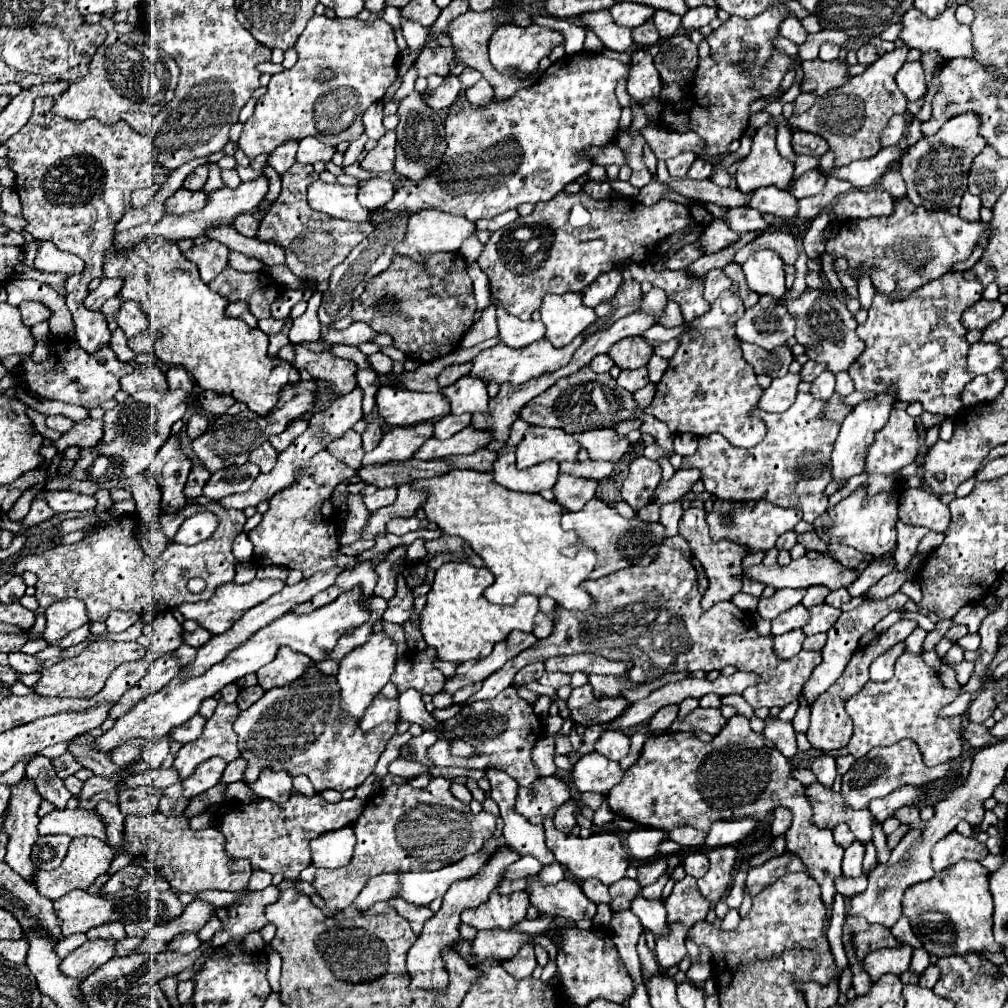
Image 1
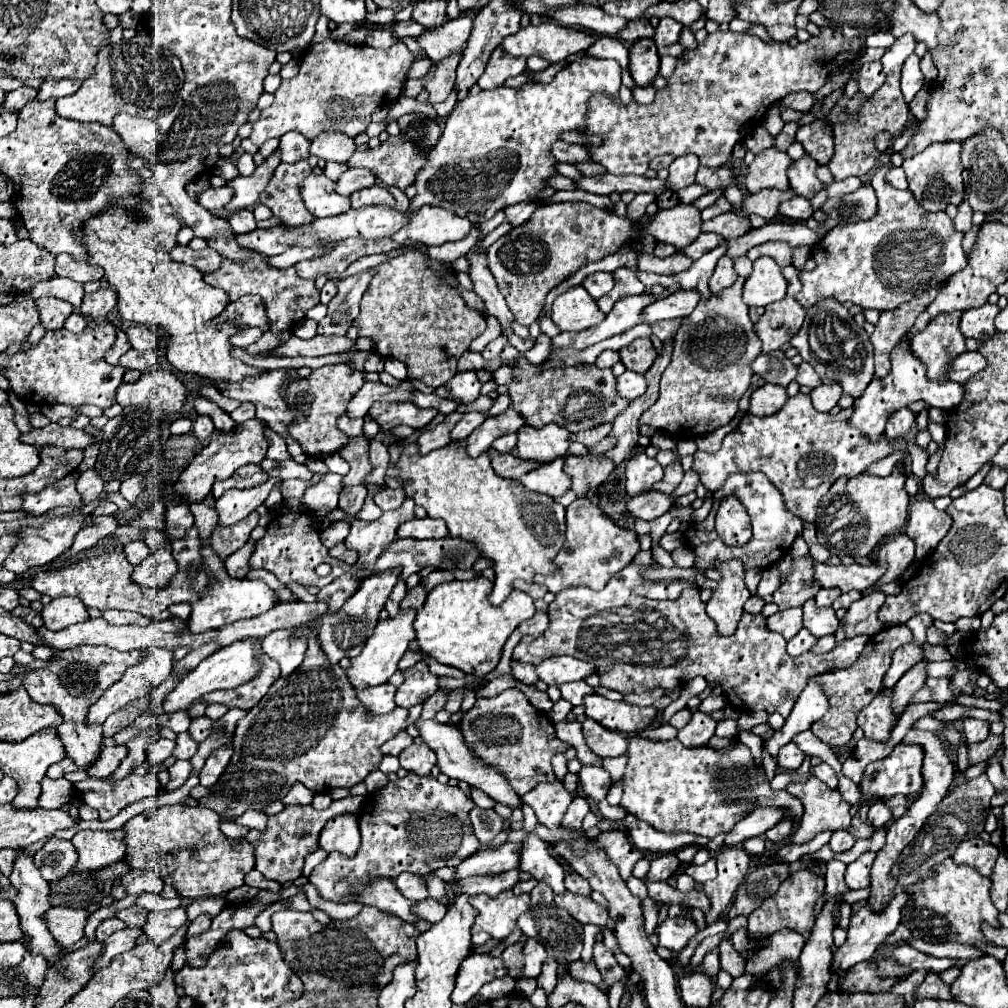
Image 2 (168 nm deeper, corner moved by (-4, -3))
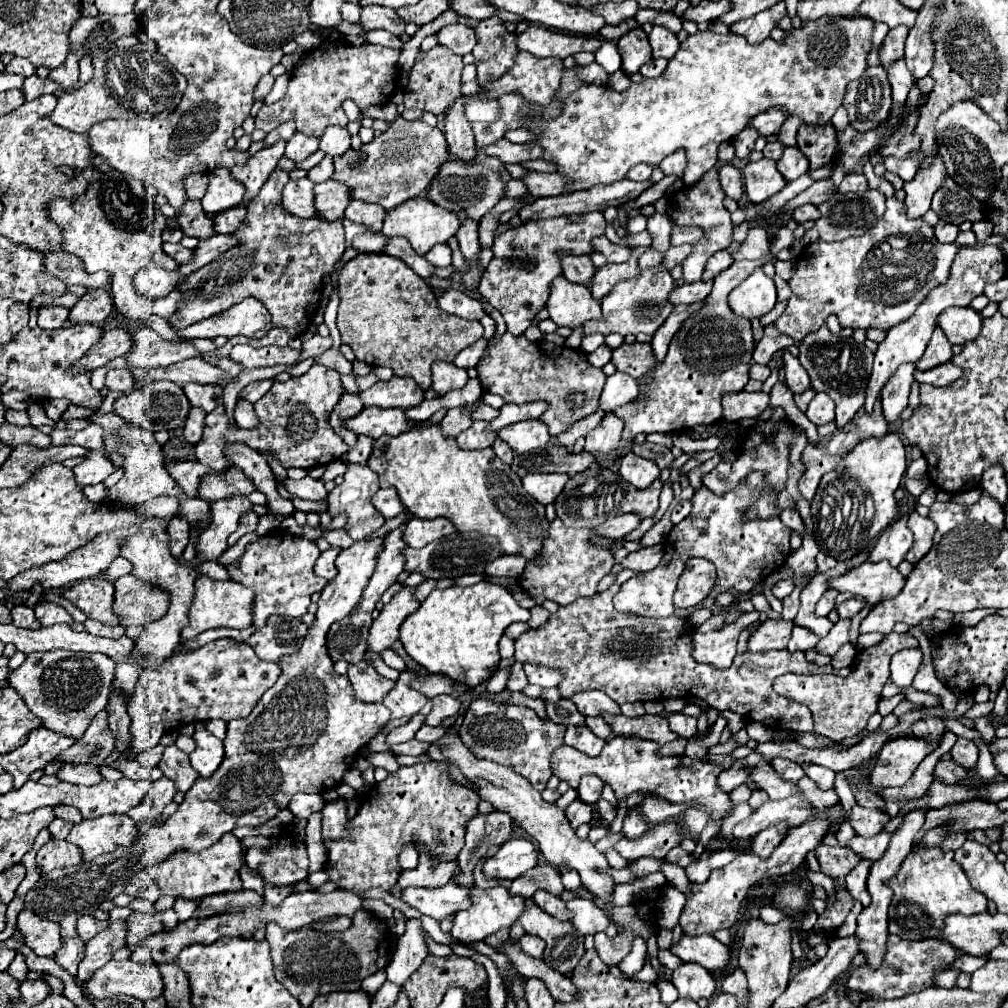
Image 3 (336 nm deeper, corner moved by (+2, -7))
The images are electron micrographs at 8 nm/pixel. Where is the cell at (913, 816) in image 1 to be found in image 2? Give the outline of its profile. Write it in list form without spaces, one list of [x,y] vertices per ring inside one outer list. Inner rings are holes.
[[[895,795],[893,799],[887,799],[885,801],[889,807],[891,807],[891,811],[893,811],[893,819],[899,819],[899,817],[903,817],[905,813],[907,813],[907,801],[905,801],[905,797],[903,795]]]

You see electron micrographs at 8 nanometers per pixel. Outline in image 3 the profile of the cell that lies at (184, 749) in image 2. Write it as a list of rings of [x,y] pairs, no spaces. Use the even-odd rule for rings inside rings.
[[[171,745],[171,747],[167,747],[163,751],[159,767],[161,767],[161,771],[163,771],[165,777],[175,779],[175,787],[181,793],[187,793],[189,787],[199,777],[199,773],[189,763],[189,755],[183,753],[181,749],[177,749],[177,745]]]

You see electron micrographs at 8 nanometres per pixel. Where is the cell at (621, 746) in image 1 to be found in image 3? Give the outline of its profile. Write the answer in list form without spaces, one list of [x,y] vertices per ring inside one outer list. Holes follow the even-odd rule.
[[[567,727],[565,745],[575,747],[575,749],[579,749],[585,755],[595,757],[595,755],[601,753],[605,741],[599,739],[599,737],[595,737],[589,727]]]

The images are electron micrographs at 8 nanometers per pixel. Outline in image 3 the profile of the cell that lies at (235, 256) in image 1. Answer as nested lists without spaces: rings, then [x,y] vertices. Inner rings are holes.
[[[185,201],[175,219],[185,235],[193,235],[197,239],[209,239],[213,235],[213,221],[201,209],[201,201]]]

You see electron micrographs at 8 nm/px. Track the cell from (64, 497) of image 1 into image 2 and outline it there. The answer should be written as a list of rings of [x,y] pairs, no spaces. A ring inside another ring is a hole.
[[[93,469],[81,473],[81,477],[77,481],[77,493],[81,495],[83,505],[95,503],[99,499],[101,491],[103,491],[103,479],[99,479],[99,475]]]

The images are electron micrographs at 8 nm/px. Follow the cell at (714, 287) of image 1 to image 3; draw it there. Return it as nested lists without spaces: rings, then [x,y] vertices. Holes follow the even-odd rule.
[[[727,249],[717,251],[715,255],[711,255],[711,259],[709,259],[707,265],[705,265],[703,281],[711,281],[711,279],[715,279],[715,275],[719,275],[719,271],[727,269],[731,263],[733,263],[733,257],[731,257],[731,253],[729,253]]]

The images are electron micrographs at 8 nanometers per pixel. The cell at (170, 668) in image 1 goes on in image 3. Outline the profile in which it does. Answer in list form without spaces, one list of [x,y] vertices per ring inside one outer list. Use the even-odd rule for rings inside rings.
[[[101,711],[93,717],[91,725],[83,733],[83,737],[69,749],[61,751],[55,761],[59,763],[91,763],[95,767],[103,765],[103,761],[113,751],[113,735],[107,725],[107,713]]]

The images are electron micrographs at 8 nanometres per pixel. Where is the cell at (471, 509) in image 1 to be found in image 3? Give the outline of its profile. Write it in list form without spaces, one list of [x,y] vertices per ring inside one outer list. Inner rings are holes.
[[[417,423],[409,431],[397,437],[381,437],[373,443],[373,451],[369,457],[369,467],[379,475],[381,487],[397,487],[399,497],[407,511],[421,519],[447,517],[455,523],[457,531],[467,533],[475,531],[481,535],[493,535],[499,539],[503,551],[507,555],[523,555],[525,559],[533,559],[541,547],[543,539],[549,531],[549,521],[545,519],[545,507],[535,503],[535,499],[523,489],[521,477],[503,463],[491,447],[483,451],[463,451],[459,449],[455,437],[443,437],[439,423],[425,425]]]

